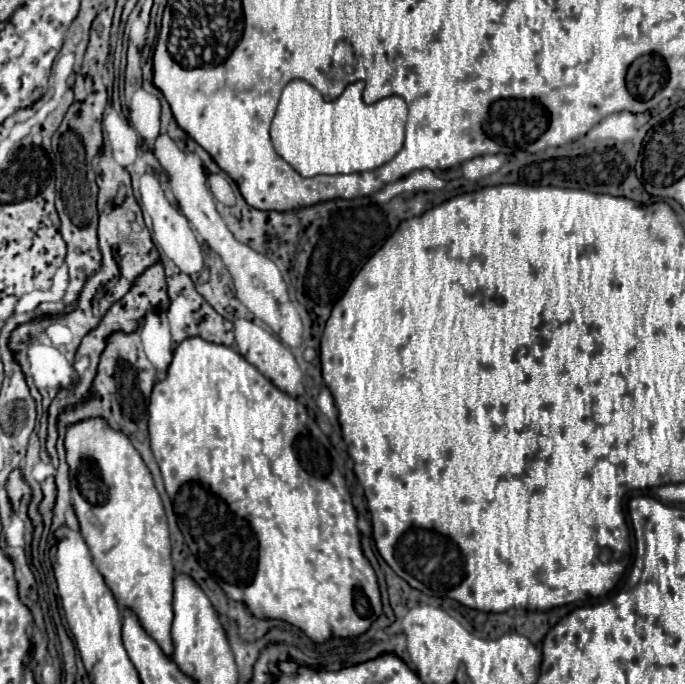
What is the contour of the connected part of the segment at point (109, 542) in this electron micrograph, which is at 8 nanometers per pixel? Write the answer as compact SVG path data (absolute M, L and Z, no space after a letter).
M80 420L66 428L64 438L66 462L70 466L70 484L72 484L72 504L80 522L80 532L90 548L96 568L104 576L118 604L136 612L144 630L160 644L166 654L172 654L170 626L172 626L172 578L174 568L170 560L170 534L168 522L164 514L164 506L160 494L154 486L152 474L132 442L124 432L116 432L116 428L108 428L106 420Z

